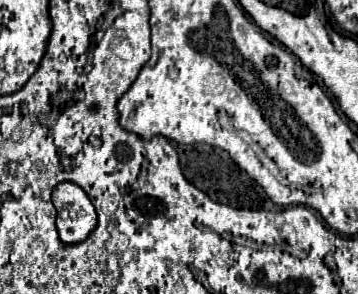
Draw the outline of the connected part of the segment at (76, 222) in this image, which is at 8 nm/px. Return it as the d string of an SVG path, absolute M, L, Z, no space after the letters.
M61 182L53 188L53 206L57 210L57 232L63 244L83 242L97 226L97 212L83 188L73 182Z

